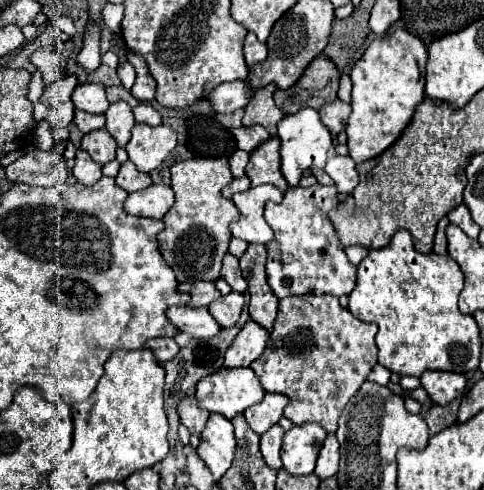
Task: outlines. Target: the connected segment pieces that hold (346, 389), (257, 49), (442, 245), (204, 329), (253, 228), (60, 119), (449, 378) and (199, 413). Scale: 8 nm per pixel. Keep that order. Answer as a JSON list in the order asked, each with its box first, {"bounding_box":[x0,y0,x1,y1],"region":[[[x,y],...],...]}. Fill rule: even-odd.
[{"bounding_box":[251,296,377,434],"region":[[[297,296],[279,300],[279,314],[275,328],[263,356],[251,368],[255,370],[265,392],[281,392],[289,396],[285,416],[293,424],[319,424],[327,434],[335,434],[337,420],[361,384],[367,380],[371,368],[377,364],[375,324],[361,322],[341,308],[339,298],[325,296]]]},{"bounding_box":[243,34,267,66],"region":[[[247,34],[247,38],[245,38],[245,48],[243,48],[243,52],[245,52],[245,62],[247,62],[247,66],[255,66],[255,64],[259,64],[259,62],[263,62],[265,58],[267,58],[267,46],[263,44],[263,42],[259,42],[257,40],[257,36],[255,34]]]},{"bounding_box":[433,218,449,254],"region":[[[441,218],[439,224],[437,224],[437,234],[435,234],[435,248],[433,252],[439,252],[439,254],[447,254],[447,238],[445,238],[445,228],[449,224],[449,218]]]},{"bounding_box":[167,306,221,338],"region":[[[171,306],[167,310],[167,318],[179,328],[179,332],[187,332],[189,336],[193,338],[211,338],[215,336],[221,326],[217,324],[217,320],[209,314],[207,308],[177,308],[177,306]]]},{"bounding_box":[231,184,283,244],"region":[[[271,184],[249,188],[233,196],[239,210],[239,222],[231,224],[231,234],[249,244],[267,244],[273,240],[273,230],[263,218],[265,202],[283,200],[283,192]]]},{"bounding_box":[41,74,77,128],"region":[[[67,74],[61,80],[57,80],[57,82],[53,82],[51,86],[45,88],[41,100],[45,104],[49,100],[47,120],[51,122],[53,128],[65,128],[73,120],[75,106],[71,102],[71,94],[73,94],[75,86],[77,86],[77,76],[75,74]]]},{"bounding_box":[421,372,467,406],"region":[[[425,372],[421,376],[421,386],[429,392],[431,400],[435,404],[447,406],[457,396],[465,392],[467,386],[467,374],[457,372]]]},{"bounding_box":[177,394,209,436],"region":[[[187,394],[187,396],[179,402],[177,412],[179,412],[181,424],[185,424],[191,434],[201,436],[201,432],[203,432],[207,420],[209,420],[209,412],[203,410],[203,408],[199,408],[197,398],[195,398],[193,394]]]}]

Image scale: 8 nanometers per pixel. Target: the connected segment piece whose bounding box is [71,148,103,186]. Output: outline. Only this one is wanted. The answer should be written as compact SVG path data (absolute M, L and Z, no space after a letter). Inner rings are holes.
M81 148L75 154L75 166L73 166L71 172L85 186L95 184L103 176L101 174L101 166L95 160L91 160L91 156L85 150L81 150Z

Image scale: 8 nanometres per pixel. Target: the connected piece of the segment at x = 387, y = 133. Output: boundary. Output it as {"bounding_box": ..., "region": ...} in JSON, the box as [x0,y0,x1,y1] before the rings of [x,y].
{"bounding_box":[347,30,427,164],"region":[[[395,30],[383,38],[377,38],[371,42],[371,46],[365,50],[361,60],[353,66],[351,70],[351,80],[353,80],[353,100],[351,100],[351,116],[347,122],[347,146],[349,146],[349,156],[359,164],[365,160],[371,160],[385,152],[401,134],[403,130],[411,124],[417,106],[425,98],[425,66],[427,66],[427,46],[407,30]]]}

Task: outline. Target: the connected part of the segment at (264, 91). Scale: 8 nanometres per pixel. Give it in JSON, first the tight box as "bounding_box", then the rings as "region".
{"bounding_box":[243,84,283,136],"region":[[[267,84],[255,92],[255,96],[245,108],[243,126],[261,124],[271,136],[277,136],[277,122],[283,120],[283,112],[275,106],[273,92],[275,92],[273,84]]]}

